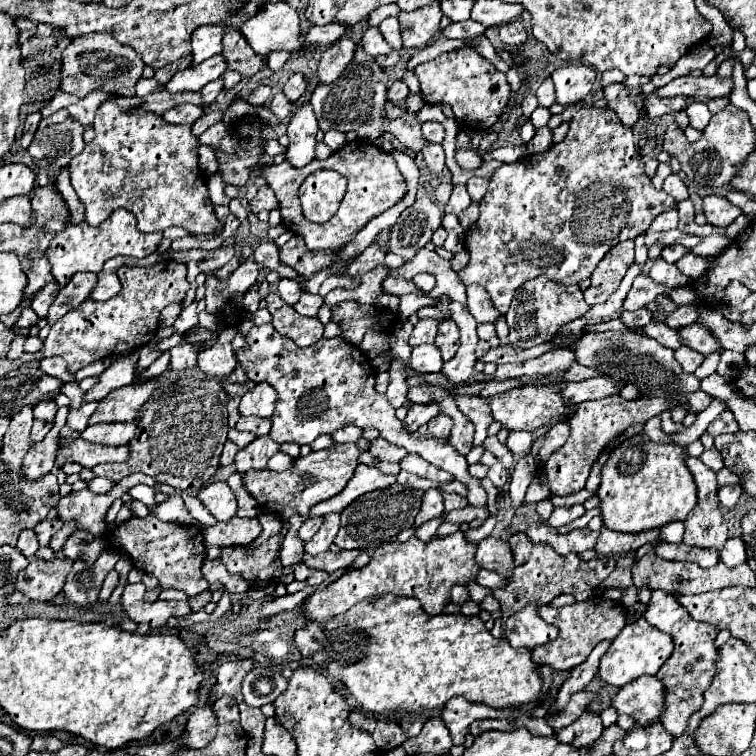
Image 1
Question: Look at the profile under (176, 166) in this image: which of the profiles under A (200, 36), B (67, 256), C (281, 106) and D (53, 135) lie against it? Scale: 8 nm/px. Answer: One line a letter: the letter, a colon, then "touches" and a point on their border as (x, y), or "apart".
A: apart
B: touches (132, 214)
C: apart
D: touches (76, 155)

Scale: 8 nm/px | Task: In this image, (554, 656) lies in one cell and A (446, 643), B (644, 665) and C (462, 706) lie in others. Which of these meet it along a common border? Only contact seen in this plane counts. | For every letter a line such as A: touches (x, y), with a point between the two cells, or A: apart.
A: touches (532, 658)
B: touches (619, 632)
C: apart

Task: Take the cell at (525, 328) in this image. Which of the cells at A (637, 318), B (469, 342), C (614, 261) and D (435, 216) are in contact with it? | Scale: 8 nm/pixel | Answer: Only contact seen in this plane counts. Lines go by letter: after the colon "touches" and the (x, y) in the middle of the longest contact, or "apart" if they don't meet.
A: apart
B: apart
C: touches (585, 300)
D: apart

